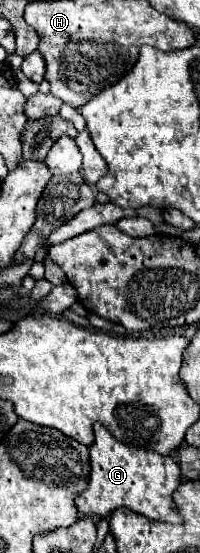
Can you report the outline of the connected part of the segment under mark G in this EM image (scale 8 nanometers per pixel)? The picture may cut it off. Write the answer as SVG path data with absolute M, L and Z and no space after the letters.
M99 422L93 424L95 442L89 446L91 454L91 476L87 490L83 490L75 506L85 516L107 518L115 508L129 508L137 514L147 516L149 520L161 520L177 524L181 522L171 494L181 484L179 464L171 454L159 454L149 448L137 448L115 440Z

